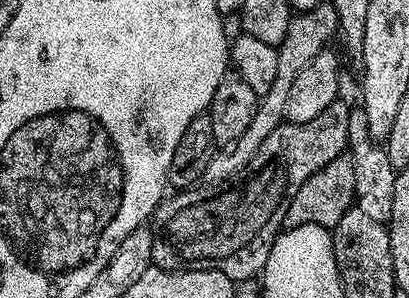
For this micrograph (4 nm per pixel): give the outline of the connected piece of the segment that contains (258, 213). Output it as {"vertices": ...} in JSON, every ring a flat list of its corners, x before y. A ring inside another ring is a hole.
{"vertices":[[336,101,324,109,313,121,304,123,280,123,265,141,261,141,261,149,249,161,249,165,241,168,236,175,230,175,225,181,214,185,203,185,198,189,183,189,175,196,164,198,155,209,153,216,153,242,151,254,154,262,164,271,216,271,225,273,225,277,236,281,251,279,262,272,265,261,269,257,269,249,275,244,281,228,285,224,285,213,297,197,297,189,313,177,329,161,348,150,349,113,352,108]]}

